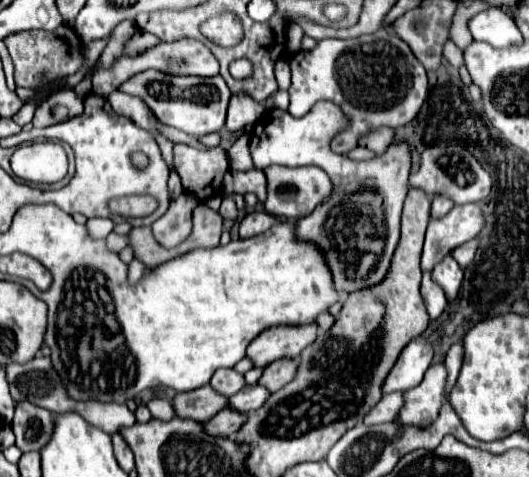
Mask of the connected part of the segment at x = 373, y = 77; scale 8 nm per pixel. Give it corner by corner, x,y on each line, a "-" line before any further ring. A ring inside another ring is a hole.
389,28
359,38
323,38
313,50
299,50
289,58
291,88
289,114
307,114
319,98
329,98
349,116
351,124
341,130
331,148
337,154
347,154
357,146
359,136
379,126
405,126
415,118
427,98
427,72
415,58
411,48

